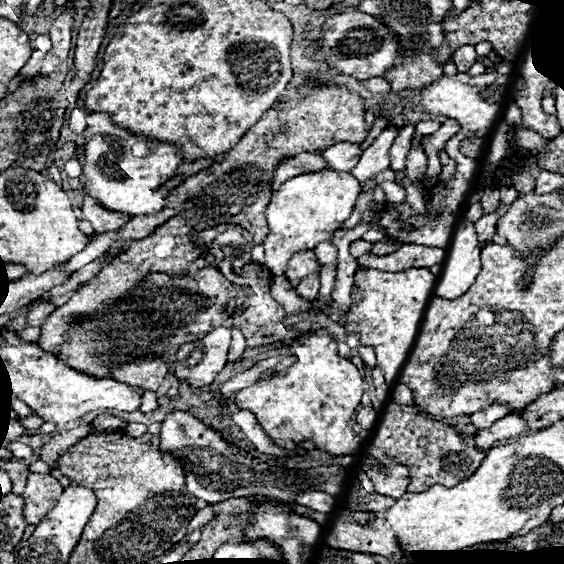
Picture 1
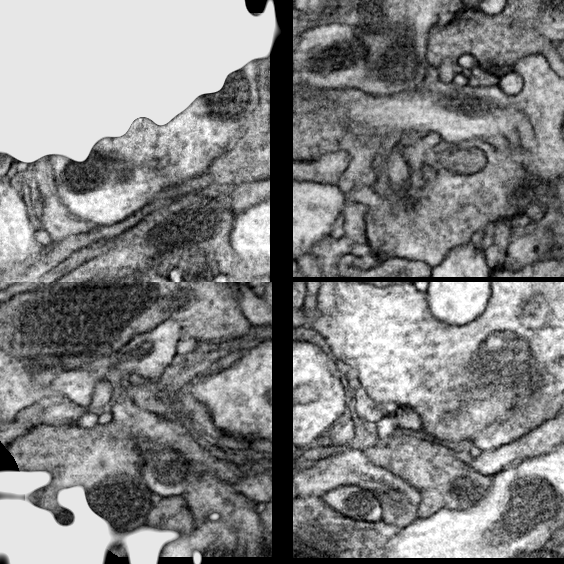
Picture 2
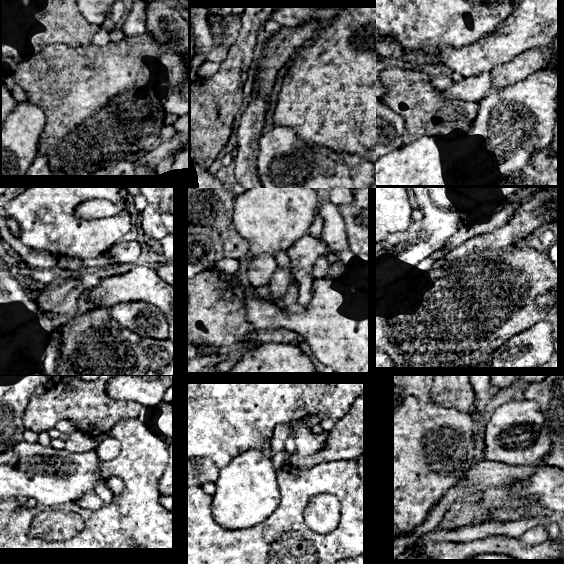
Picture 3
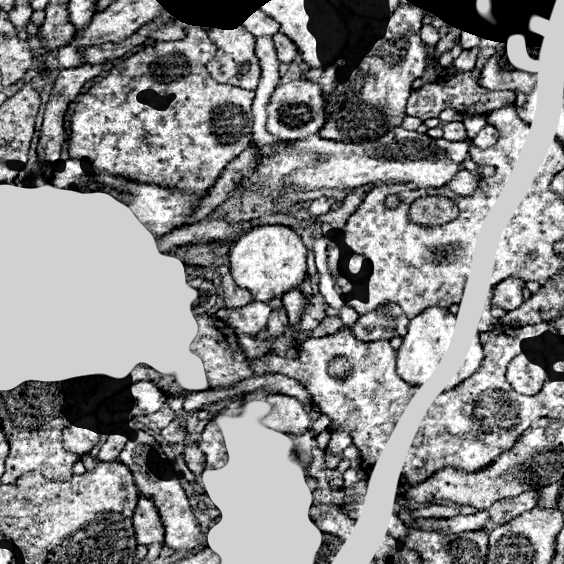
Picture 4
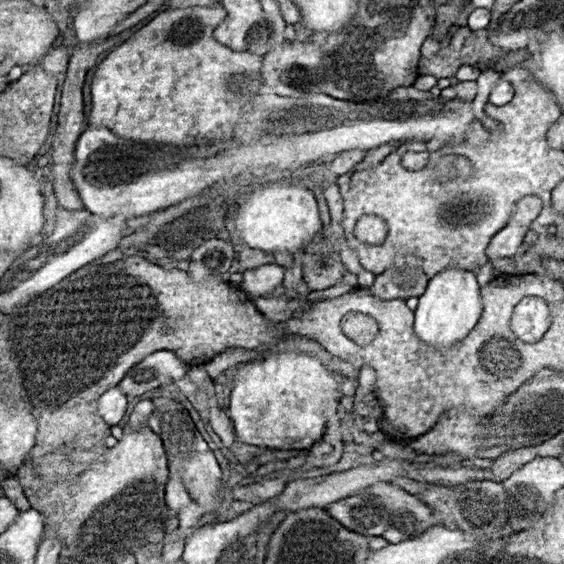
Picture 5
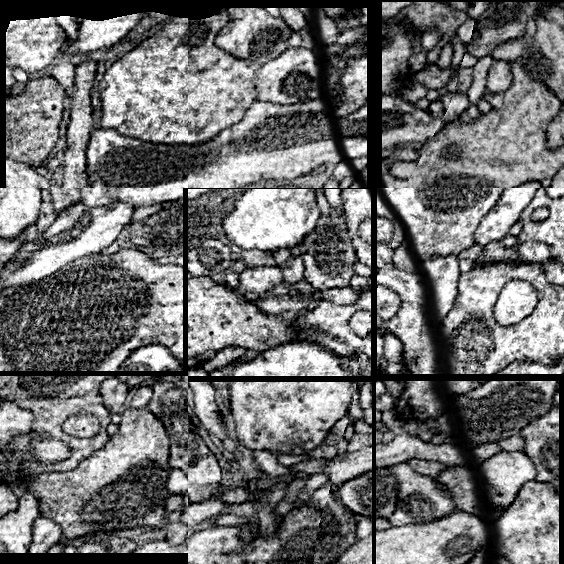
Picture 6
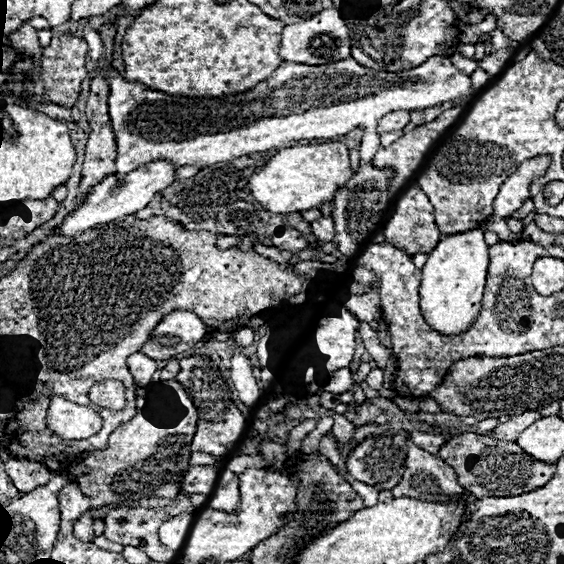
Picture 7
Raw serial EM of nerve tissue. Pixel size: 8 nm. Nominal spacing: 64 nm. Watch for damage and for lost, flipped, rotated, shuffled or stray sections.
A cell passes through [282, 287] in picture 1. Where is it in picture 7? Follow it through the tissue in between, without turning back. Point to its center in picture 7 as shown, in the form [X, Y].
[514, 320]

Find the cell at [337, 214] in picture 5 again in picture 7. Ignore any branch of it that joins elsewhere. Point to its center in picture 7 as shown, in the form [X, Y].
[305, 102]

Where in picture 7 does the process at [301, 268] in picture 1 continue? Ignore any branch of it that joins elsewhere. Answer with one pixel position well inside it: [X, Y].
[291, 241]

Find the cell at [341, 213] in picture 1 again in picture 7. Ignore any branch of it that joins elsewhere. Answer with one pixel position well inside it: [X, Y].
[302, 179]

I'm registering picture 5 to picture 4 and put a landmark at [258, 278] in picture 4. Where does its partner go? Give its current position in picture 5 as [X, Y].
[272, 240]

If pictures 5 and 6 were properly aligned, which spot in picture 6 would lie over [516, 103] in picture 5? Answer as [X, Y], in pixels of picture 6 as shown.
[514, 90]

